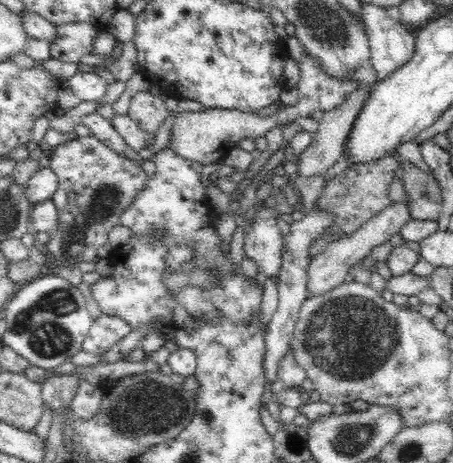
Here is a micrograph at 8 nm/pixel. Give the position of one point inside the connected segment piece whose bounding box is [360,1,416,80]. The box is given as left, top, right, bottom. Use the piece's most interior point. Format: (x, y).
(391, 45)

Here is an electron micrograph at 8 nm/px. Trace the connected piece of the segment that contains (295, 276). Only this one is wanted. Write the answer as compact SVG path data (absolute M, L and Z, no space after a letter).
M314 204L314 208L308 216L305 216L299 222L290 223L290 232L283 240L283 250L281 256L281 269L279 275L276 277L279 303L276 306L276 311L273 312L272 318L267 324L267 334L265 337L265 354L263 362L264 377L266 378L266 385L272 385L278 381L278 370L280 364L286 354L292 351L292 342L295 336L294 330L299 319L299 312L302 302L307 298L306 279L308 260L307 250L308 246L316 239L318 235L331 223L331 214L319 210Z

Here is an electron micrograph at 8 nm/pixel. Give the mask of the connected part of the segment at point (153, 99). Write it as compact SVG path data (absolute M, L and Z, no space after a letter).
M147 90L139 91L131 98L127 115L136 122L140 131L150 133L154 139L169 113L162 96L152 95Z

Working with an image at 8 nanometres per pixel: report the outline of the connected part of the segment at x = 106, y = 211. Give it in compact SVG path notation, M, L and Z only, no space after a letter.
M75 135L75 138L64 140L48 154L49 167L57 176L58 188L51 196L59 216L58 224L50 232L49 243L43 250L48 257L59 265L73 266L83 260L95 262L98 259L98 248L108 244L108 234L119 224L119 216L133 203L149 179L142 163L128 155L116 152L107 144L99 142L96 136Z

